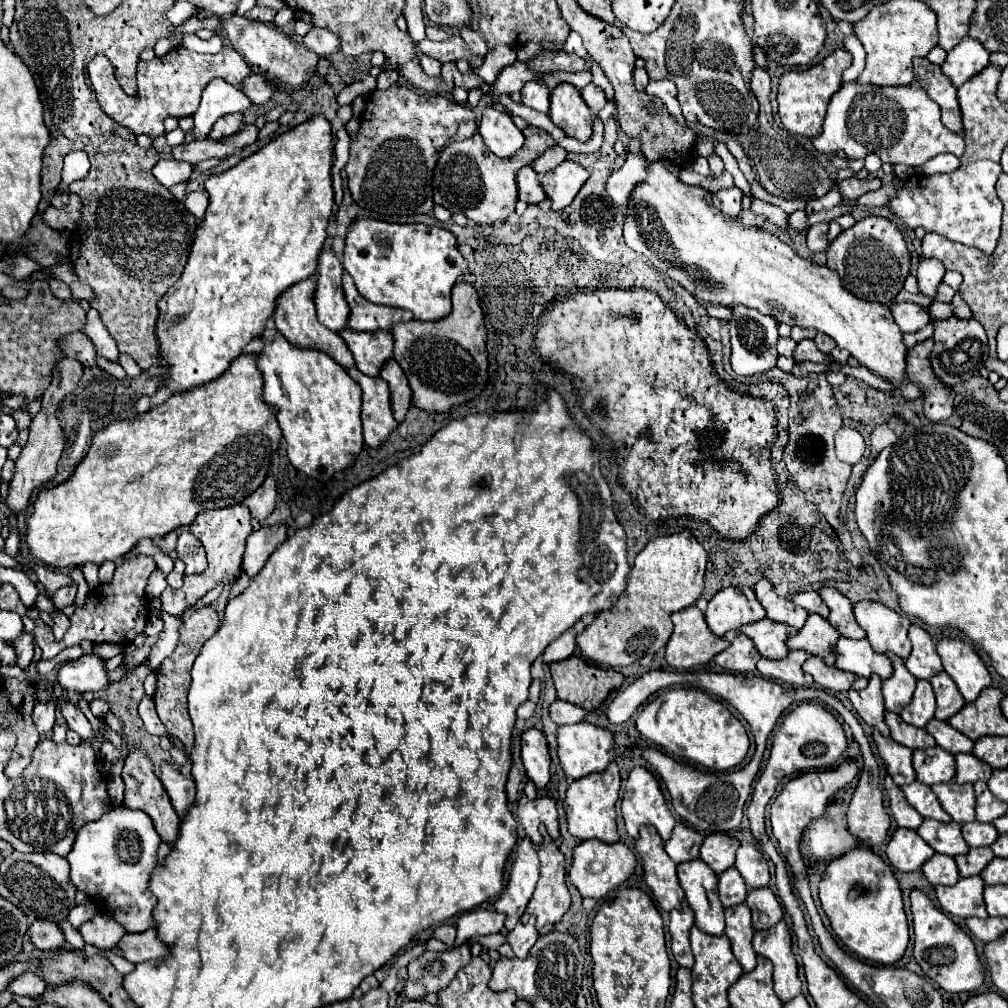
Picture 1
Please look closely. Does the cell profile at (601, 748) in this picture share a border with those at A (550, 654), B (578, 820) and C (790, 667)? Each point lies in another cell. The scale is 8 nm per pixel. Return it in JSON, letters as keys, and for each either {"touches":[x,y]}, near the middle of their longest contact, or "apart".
{"A":"apart","B":{"touches":[594,772]},"C":"apart"}

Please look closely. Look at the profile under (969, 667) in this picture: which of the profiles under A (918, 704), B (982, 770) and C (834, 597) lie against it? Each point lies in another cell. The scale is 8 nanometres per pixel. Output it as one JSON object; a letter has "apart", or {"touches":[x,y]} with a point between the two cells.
{"A":"apart","B":"apart","C":"apart"}

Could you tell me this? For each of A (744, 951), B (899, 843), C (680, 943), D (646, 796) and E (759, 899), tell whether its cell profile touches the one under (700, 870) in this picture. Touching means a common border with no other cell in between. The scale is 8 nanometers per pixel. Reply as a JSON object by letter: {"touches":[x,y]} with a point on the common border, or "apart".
{"A":{"touches":[725,921]},"B":"apart","C":{"touches":[691,908]},"D":"apart","E":"apart"}

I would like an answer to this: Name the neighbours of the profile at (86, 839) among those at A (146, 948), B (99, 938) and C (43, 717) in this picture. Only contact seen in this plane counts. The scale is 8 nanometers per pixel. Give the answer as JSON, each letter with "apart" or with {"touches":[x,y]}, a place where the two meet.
{"A":{"touches":[141,931]},"B":{"touches":[115,919]},"C":"apart"}

